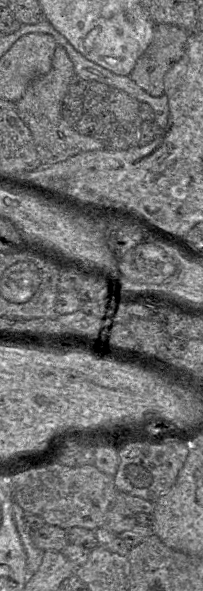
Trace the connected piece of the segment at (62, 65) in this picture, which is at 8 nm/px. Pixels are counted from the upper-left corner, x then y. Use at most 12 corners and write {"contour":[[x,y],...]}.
{"contour":[[57,45],[50,71],[16,103],[42,165],[105,148],[62,117],[73,62]]}

